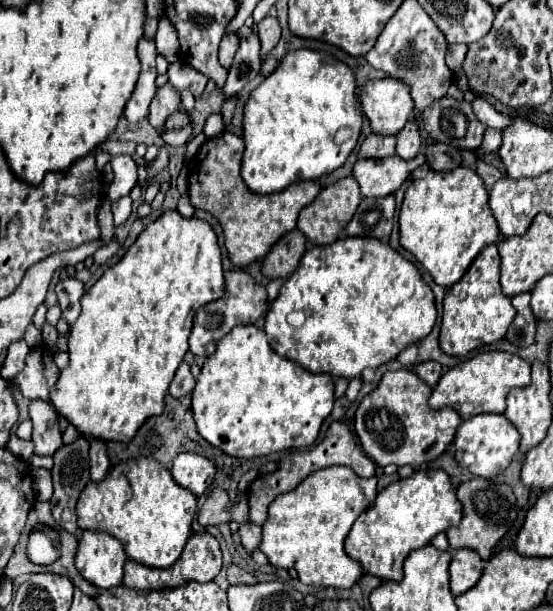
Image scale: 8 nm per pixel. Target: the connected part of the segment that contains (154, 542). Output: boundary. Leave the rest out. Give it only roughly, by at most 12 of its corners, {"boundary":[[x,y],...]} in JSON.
{"boundary":[[148,459],[114,465],[76,503],[148,567],[178,561],[196,497]]}

